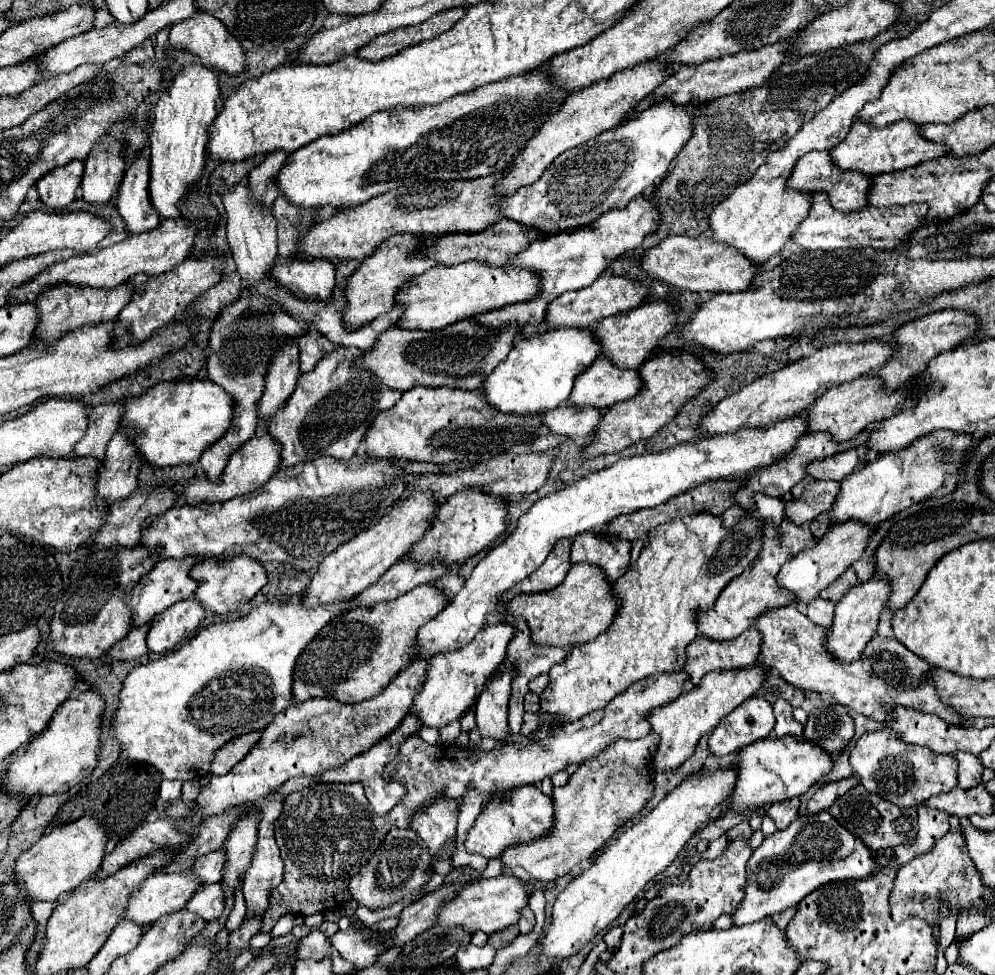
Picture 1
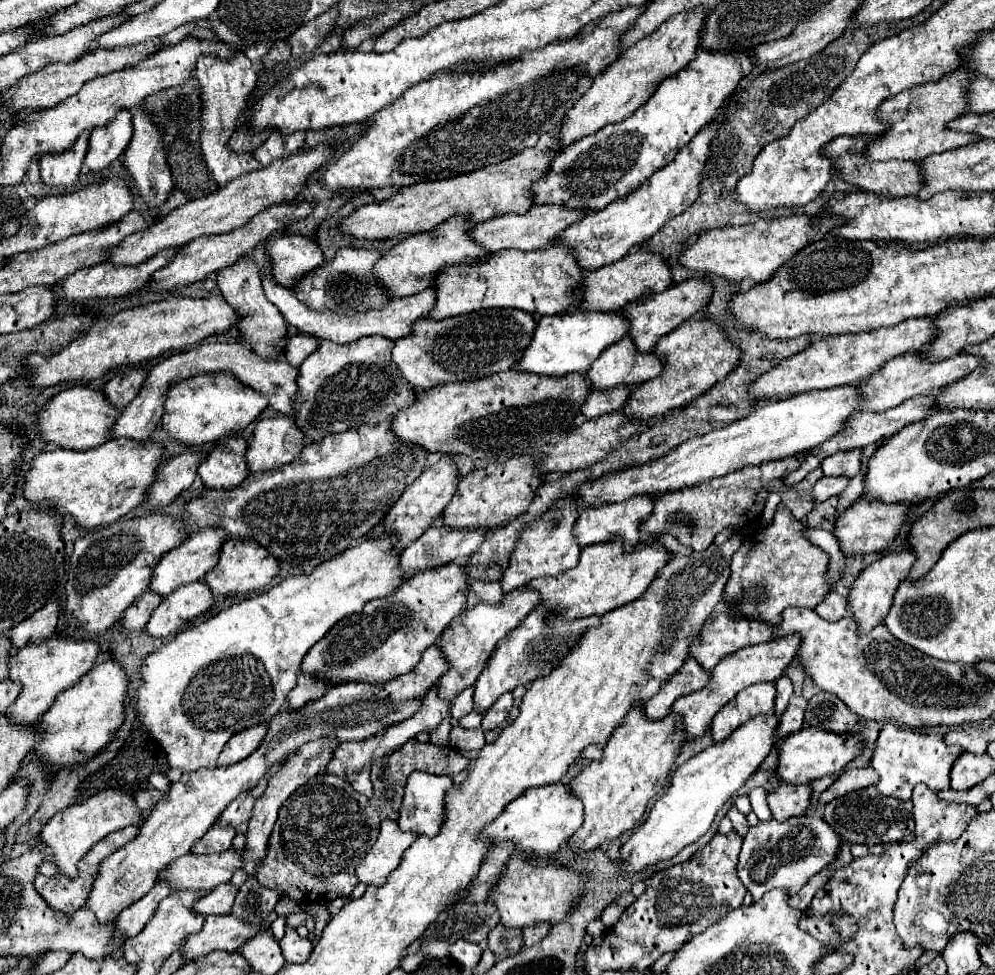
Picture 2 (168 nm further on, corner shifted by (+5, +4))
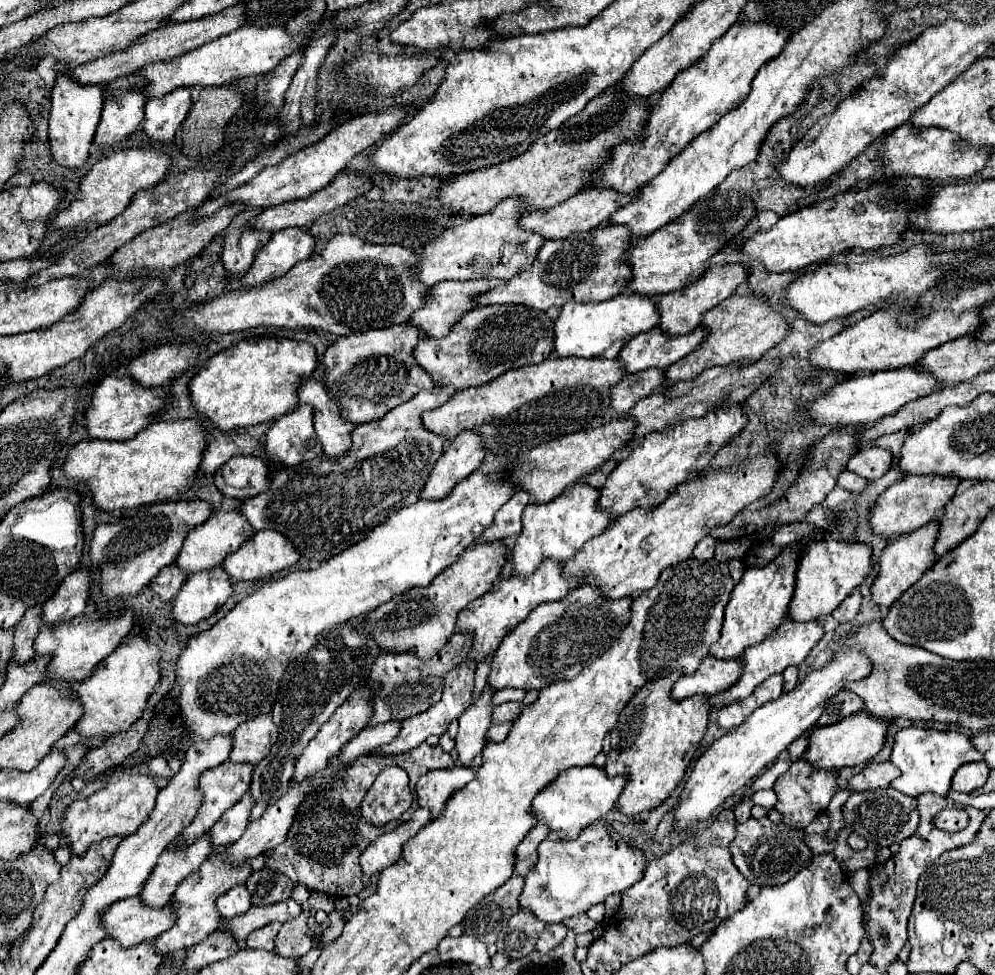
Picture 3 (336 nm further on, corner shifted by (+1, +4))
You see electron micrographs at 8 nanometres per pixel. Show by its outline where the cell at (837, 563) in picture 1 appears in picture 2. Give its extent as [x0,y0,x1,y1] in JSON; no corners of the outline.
[834,498,908,554]

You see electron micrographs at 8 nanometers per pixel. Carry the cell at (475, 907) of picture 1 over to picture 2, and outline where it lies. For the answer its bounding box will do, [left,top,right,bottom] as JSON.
[488,854,580,928]

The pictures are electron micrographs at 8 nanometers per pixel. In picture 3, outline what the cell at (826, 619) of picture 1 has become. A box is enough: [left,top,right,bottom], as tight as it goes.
[832,590,862,624]

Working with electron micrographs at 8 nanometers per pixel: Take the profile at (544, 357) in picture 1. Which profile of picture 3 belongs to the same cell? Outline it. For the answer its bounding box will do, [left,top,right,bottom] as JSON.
[554,292,658,360]

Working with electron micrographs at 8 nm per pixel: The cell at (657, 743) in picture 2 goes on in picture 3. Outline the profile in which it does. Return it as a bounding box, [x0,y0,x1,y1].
[604,672,710,816]

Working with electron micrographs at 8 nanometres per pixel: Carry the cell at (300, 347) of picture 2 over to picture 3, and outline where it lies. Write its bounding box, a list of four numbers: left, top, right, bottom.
[190,338,318,432]

